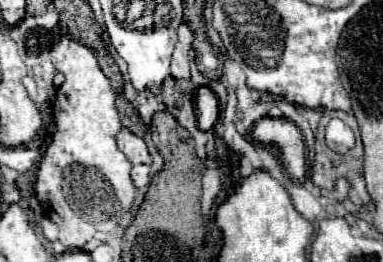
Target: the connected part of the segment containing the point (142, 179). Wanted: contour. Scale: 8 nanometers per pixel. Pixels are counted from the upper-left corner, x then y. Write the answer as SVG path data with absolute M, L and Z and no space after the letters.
M140 164L140 166L134 166L132 168L132 180L134 180L134 186L136 188L144 188L150 184L150 176L148 176L148 166Z

